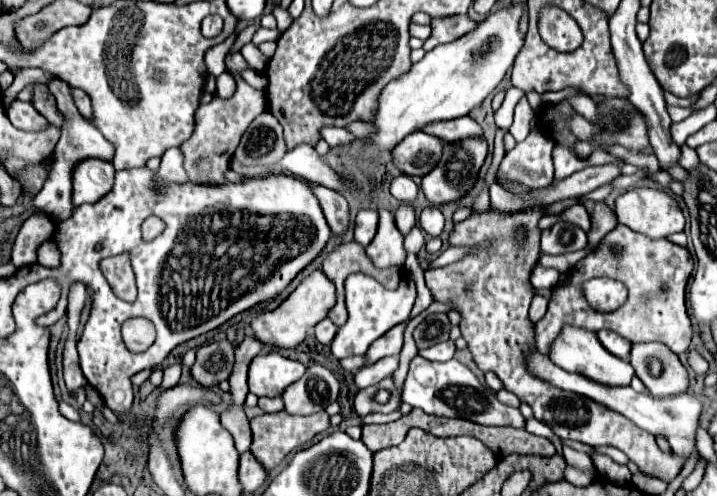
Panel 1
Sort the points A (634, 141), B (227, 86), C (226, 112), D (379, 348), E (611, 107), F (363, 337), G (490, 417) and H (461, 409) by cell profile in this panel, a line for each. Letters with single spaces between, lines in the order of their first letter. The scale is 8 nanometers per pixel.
A E
B
C
D
F
G H

